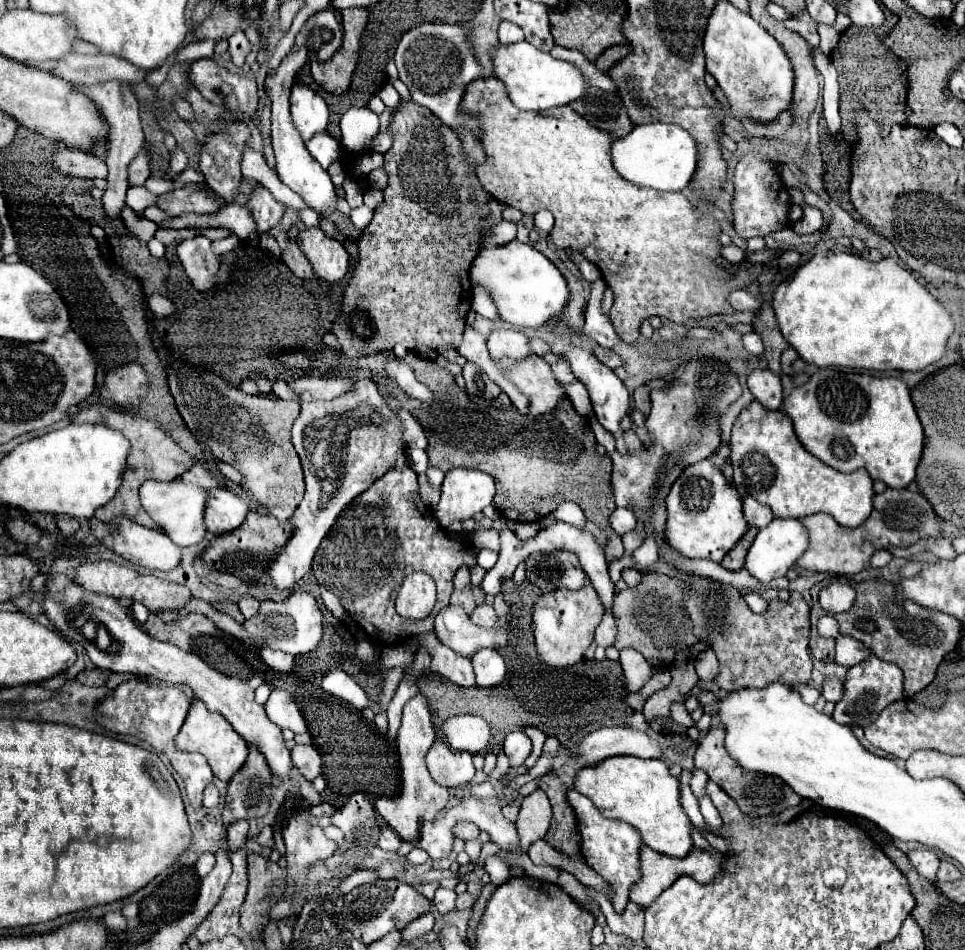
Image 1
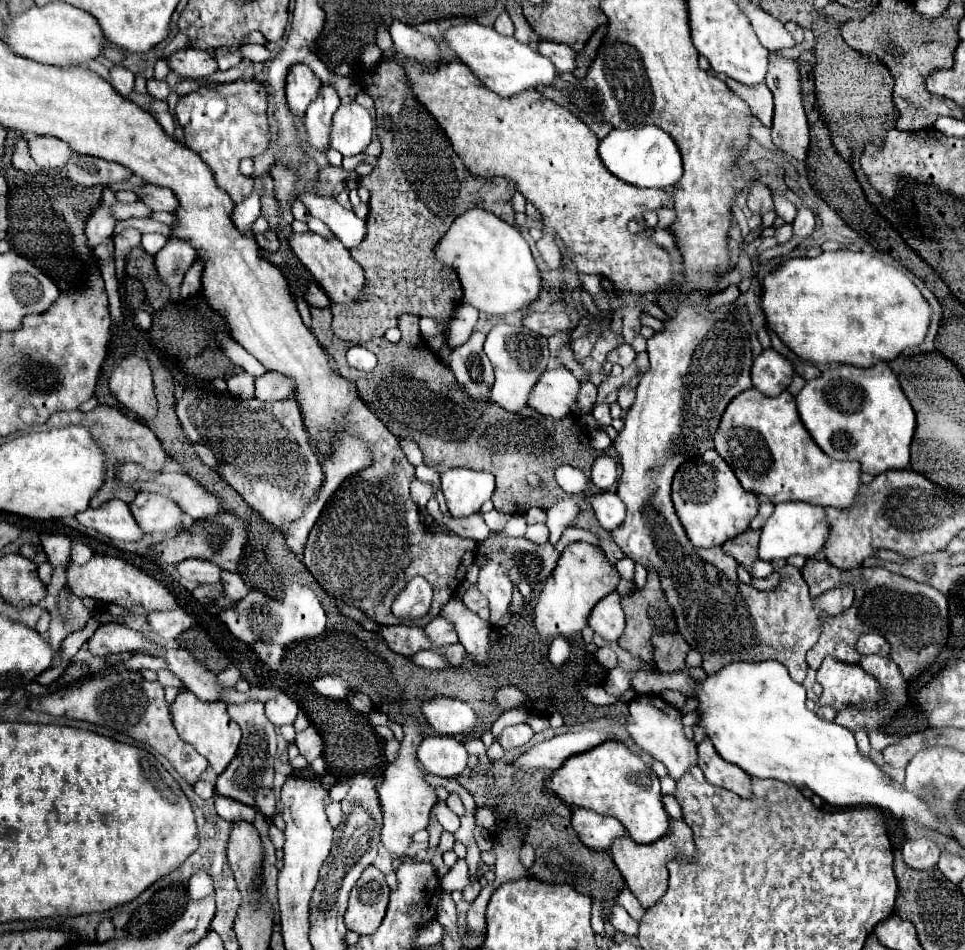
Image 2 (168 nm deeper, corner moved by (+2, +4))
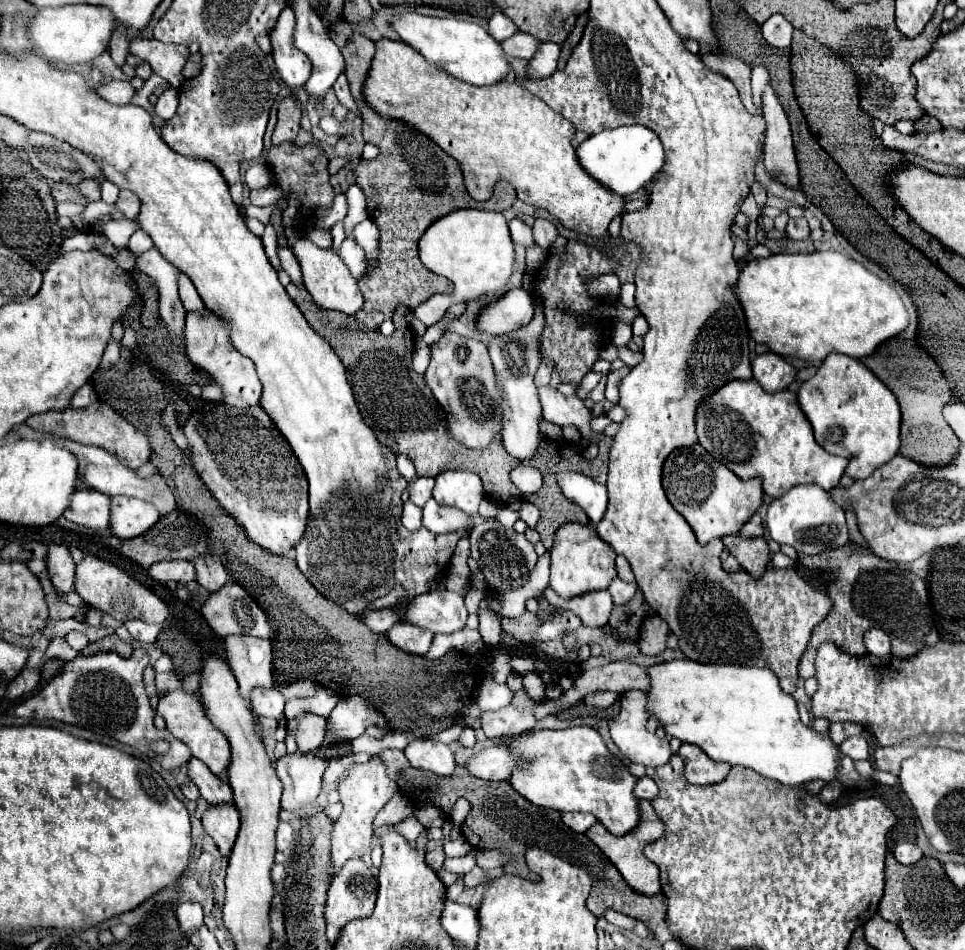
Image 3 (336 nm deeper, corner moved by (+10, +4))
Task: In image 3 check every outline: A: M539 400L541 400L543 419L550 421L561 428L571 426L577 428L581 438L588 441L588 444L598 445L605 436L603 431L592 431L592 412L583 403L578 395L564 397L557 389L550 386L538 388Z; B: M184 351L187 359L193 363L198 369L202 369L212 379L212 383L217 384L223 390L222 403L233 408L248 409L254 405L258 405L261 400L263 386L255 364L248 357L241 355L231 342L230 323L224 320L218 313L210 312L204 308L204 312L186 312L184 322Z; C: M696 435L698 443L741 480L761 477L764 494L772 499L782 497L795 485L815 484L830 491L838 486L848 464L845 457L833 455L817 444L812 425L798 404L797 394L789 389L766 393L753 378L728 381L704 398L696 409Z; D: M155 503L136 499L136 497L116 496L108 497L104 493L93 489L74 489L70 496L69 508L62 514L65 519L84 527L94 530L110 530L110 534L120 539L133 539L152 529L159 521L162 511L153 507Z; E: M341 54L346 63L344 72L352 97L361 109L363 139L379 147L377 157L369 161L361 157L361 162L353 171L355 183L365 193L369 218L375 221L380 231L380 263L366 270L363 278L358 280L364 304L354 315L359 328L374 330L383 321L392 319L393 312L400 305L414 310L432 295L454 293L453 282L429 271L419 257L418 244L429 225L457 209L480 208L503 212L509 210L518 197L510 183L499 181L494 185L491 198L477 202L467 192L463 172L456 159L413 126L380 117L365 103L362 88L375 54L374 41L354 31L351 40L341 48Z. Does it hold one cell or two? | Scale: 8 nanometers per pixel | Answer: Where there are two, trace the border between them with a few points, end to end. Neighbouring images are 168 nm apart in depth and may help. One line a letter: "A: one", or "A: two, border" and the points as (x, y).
A: one
B: one
C: one
D: two, border (110, 498), (109, 514), (108, 529)
E: one

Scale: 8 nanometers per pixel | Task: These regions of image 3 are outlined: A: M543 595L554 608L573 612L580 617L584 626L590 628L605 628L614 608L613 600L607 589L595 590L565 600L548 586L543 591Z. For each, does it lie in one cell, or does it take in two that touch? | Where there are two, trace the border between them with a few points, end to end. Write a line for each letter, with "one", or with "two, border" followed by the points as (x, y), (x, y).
A: one

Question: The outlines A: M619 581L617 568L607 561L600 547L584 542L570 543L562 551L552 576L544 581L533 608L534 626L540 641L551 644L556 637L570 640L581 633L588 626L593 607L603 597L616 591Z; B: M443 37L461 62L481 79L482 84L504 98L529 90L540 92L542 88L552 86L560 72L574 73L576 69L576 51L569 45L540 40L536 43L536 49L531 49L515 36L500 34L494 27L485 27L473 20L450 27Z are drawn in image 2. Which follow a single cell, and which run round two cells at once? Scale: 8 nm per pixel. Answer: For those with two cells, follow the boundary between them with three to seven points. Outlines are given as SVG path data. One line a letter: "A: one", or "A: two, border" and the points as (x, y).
A: one
B: two, border (536, 49), (546, 56), (559, 72)

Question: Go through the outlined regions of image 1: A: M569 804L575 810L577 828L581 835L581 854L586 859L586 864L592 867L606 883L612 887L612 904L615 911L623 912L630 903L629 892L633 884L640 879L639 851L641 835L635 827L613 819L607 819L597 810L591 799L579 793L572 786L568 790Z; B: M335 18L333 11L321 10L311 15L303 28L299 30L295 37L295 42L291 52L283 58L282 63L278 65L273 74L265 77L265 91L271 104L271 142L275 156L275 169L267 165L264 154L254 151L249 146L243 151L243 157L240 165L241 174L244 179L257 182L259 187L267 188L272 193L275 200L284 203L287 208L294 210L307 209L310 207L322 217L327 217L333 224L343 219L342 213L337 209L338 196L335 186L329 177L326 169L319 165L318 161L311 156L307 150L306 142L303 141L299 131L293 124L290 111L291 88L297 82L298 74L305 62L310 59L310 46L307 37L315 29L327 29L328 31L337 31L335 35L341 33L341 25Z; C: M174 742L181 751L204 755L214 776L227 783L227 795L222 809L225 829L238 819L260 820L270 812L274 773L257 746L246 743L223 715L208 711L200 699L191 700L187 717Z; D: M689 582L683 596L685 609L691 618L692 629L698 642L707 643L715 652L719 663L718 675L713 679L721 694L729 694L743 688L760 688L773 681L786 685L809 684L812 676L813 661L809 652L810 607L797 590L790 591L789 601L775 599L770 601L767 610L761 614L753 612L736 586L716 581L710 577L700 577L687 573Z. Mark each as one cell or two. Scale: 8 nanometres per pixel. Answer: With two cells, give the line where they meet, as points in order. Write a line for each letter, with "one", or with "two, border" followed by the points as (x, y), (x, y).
A: one
B: two, border (274, 170), (277, 178), (297, 193), (308, 206)
C: two, border (248, 744), (246, 758), (227, 783)
D: one

